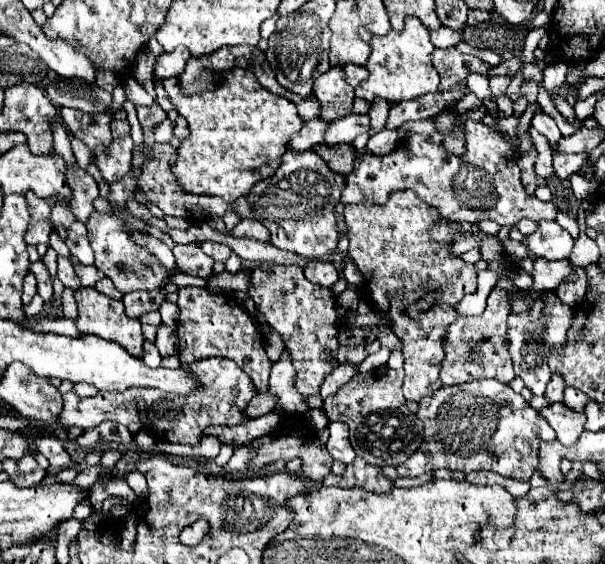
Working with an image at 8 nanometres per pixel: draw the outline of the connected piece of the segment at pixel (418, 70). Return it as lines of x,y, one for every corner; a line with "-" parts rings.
407,17
403,31
389,31
385,36
371,35
364,27
359,28
362,39
371,45
371,55
365,67
369,69
369,79
355,89
355,97
369,103
375,97
385,99
391,105
397,105
405,99
417,99
427,93
437,93
439,75
431,63
431,53
435,45
429,39
429,31
415,17

